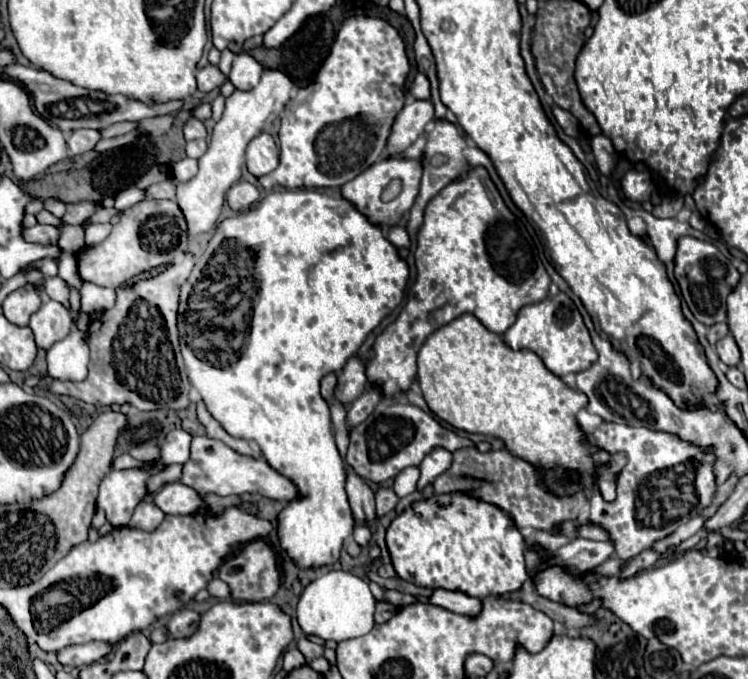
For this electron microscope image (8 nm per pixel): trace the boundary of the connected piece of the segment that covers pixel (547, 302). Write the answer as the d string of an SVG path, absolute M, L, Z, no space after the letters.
M558 293L556 297L546 297L540 303L524 305L518 311L516 323L504 333L504 339L506 345L512 347L514 351L530 349L536 355L540 355L544 365L558 377L564 377L566 373L580 373L598 359L598 353L594 351L582 315L578 313L576 305L566 293Z

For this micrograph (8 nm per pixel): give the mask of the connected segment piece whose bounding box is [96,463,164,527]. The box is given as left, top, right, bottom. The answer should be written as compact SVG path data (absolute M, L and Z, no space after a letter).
M156 463L150 471L138 471L138 469L116 471L116 469L112 469L106 475L106 479L100 485L100 493L96 497L96 507L104 509L106 519L112 527L128 525L134 507L146 495L146 479L160 469L164 469L164 467L158 467L158 463Z

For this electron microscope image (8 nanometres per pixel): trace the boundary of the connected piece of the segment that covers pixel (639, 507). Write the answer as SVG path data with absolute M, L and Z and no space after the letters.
M604 423L594 431L594 441L606 449L608 453L626 453L628 455L628 463L622 469L620 477L618 477L618 497L612 503L606 503L600 495L598 489L592 487L590 489L590 519L598 525L602 525L616 547L616 553L620 559L632 559L638 553L642 553L644 549L648 549L654 541L670 535L676 531L678 525L690 521L692 517L696 517L704 507L710 505L712 495L716 491L716 483L714 483L714 473L710 471L710 459L714 459L710 453L706 453L704 449L690 445L690 443L682 443L680 439L674 439L674 435L666 435L660 431L650 431L646 427L626 427L626 425L618 425L618 423Z

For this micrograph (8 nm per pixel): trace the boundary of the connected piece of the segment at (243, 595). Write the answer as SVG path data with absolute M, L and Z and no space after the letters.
M262 539L248 543L238 555L226 559L218 569L218 577L228 583L230 597L236 601L264 601L270 599L278 591L280 573L276 567L276 555L270 545Z

